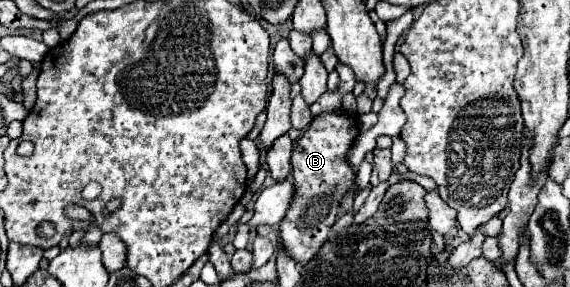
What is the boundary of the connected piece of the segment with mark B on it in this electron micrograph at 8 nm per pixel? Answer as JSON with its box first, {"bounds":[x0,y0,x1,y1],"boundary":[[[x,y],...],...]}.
{"bounds":[279,113,357,265],"boundary":[[[329,113],[311,121],[311,127],[299,139],[291,165],[293,165],[293,183],[295,183],[295,201],[291,211],[287,211],[283,223],[279,225],[279,237],[283,251],[299,265],[309,263],[319,247],[327,241],[329,235],[329,211],[331,225],[337,221],[339,203],[349,189],[357,189],[355,171],[347,167],[347,151],[357,137],[357,121],[349,115]]]}

